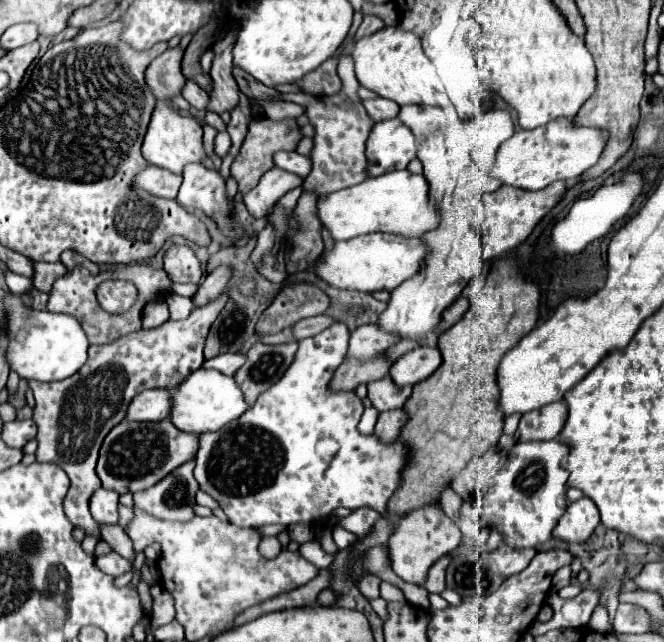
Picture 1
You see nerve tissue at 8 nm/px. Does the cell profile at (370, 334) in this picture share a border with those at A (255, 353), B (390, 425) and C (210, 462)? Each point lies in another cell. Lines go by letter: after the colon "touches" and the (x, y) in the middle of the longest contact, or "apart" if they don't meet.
A: apart
B: apart
C: touches (348, 344)

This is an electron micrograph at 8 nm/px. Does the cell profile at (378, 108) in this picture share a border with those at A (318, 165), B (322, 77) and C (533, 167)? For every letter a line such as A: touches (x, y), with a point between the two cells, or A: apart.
A: touches (367, 112)
B: apart
C: apart

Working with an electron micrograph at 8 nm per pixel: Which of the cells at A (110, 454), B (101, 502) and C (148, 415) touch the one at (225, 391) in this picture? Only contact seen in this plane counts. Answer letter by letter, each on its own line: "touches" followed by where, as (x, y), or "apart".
A: touches (182, 430)
B: apart
C: touches (172, 403)

